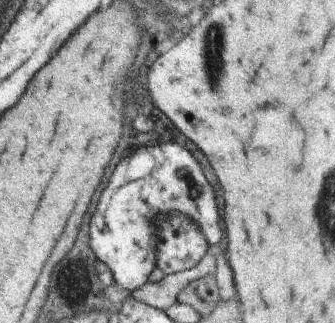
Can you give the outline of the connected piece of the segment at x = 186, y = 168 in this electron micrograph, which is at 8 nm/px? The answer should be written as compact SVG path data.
M164 139L160 145L136 149L122 163L118 163L92 215L90 245L98 261L111 269L114 284L134 291L148 281L157 265L159 237L154 219L167 212L180 212L193 220L210 246L222 241L222 213L218 213L216 207L214 185L206 181L194 153L190 153L186 145Z

